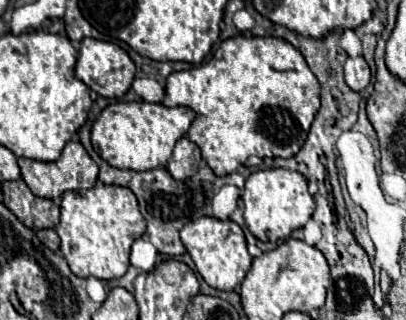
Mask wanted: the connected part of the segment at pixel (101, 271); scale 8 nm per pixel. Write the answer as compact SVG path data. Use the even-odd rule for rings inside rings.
M97 184L89 188L85 194L79 192L65 192L61 202L61 220L55 226L59 238L61 238L61 254L65 256L69 268L73 274L81 278L95 276L99 280L111 280L121 278L129 268L129 250L133 240L137 240L145 232L145 218L139 212L139 204L135 194L125 186L107 186Z

